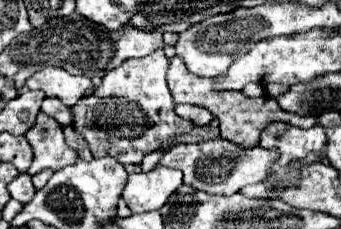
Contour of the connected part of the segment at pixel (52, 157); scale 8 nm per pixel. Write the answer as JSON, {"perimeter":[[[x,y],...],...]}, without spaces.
{"perimeter":[[[40,112],[34,126],[26,132],[26,140],[34,150],[34,162],[28,174],[36,174],[44,168],[58,170],[66,164],[74,164],[78,158],[76,150],[66,144],[62,124],[58,124],[52,116]]]}

